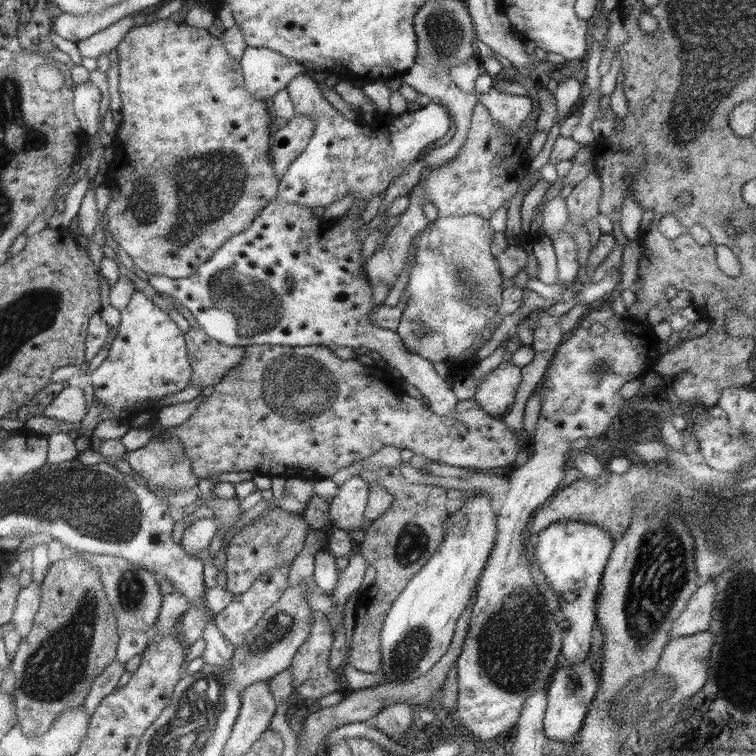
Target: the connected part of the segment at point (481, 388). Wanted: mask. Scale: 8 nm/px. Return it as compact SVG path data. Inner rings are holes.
M506 356L483 378L473 394L473 401L489 416L495 417L507 412L515 400L515 391L521 381L519 368Z

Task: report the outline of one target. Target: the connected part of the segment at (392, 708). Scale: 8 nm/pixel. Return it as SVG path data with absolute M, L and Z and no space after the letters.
M399 702L387 706L373 718L374 728L389 741L397 743L411 724L413 709L414 707Z

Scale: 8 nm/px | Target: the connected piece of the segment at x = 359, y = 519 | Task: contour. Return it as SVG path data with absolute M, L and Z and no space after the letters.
M358 474L341 484L330 500L331 528L340 528L346 532L357 529L364 531L363 511L367 493L369 485Z

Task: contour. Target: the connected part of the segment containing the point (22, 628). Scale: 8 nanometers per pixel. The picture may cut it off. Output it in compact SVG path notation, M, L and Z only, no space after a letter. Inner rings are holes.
M31 582L19 589L17 593L10 623L21 639L25 638L25 634L32 626L35 613L37 613L41 602L39 595L41 595L41 584L31 584Z

